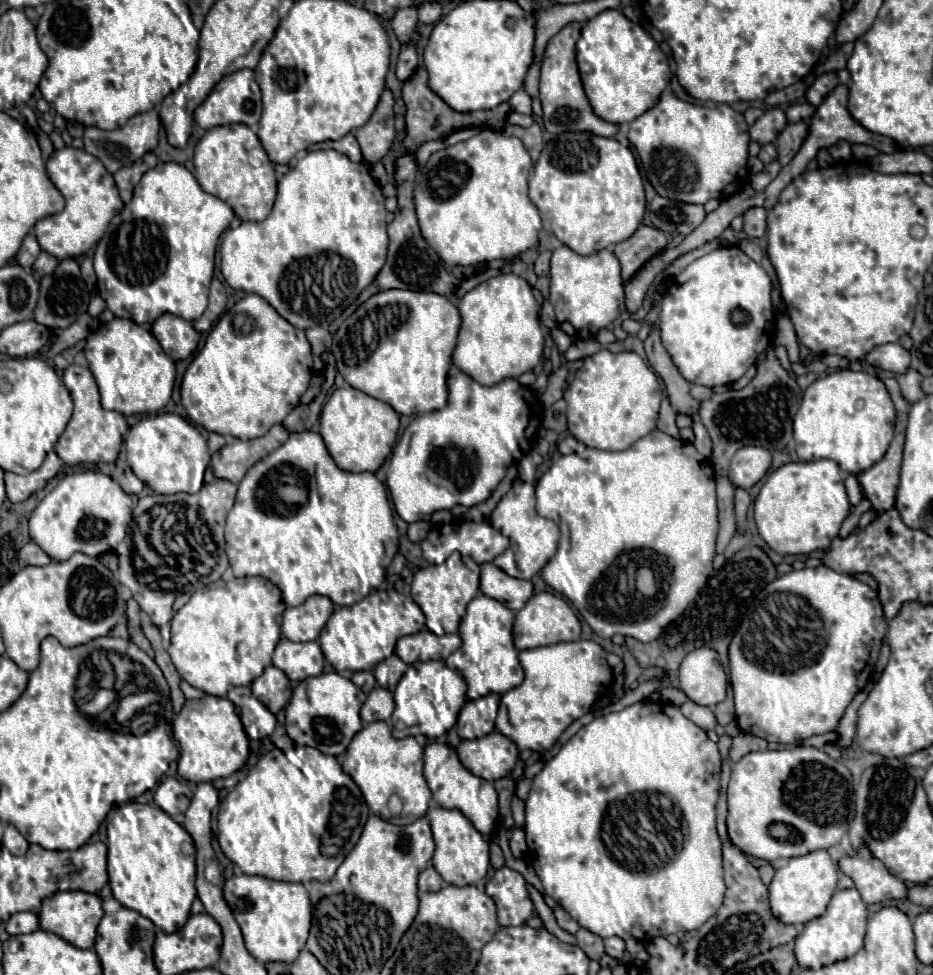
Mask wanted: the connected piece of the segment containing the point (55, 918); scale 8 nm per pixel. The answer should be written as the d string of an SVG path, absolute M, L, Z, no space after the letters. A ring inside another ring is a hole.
M57 892L55 896L49 896L43 900L41 912L39 912L39 928L45 932L53 932L59 938L67 940L69 944L75 944L77 948L93 948L95 944L95 932L97 924L103 918L101 898L97 894L87 892Z

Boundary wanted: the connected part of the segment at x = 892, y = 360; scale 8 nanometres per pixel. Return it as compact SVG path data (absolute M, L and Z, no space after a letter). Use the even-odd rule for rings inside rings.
M881 344L873 348L865 360L881 370L889 370L893 374L903 374L909 370L911 364L911 354L905 350L901 344Z

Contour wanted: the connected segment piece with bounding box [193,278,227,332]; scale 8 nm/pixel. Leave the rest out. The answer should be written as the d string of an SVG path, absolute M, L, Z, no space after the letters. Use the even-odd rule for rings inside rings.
M215 278L215 280L211 282L211 292L209 292L209 306L207 306L207 310L203 312L203 316L201 316L199 320L193 322L195 330L197 330L197 332L209 330L209 328L215 324L215 320L221 316L221 312L225 310L225 304L227 304L225 286Z

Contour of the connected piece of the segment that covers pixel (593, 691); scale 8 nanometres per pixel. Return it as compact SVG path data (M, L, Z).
M593 640L559 642L521 650L519 662L525 670L525 680L521 686L501 696L499 716L495 720L495 728L513 740L519 750L549 750L561 732L573 720L587 714L613 684L613 670L605 660L605 650Z

